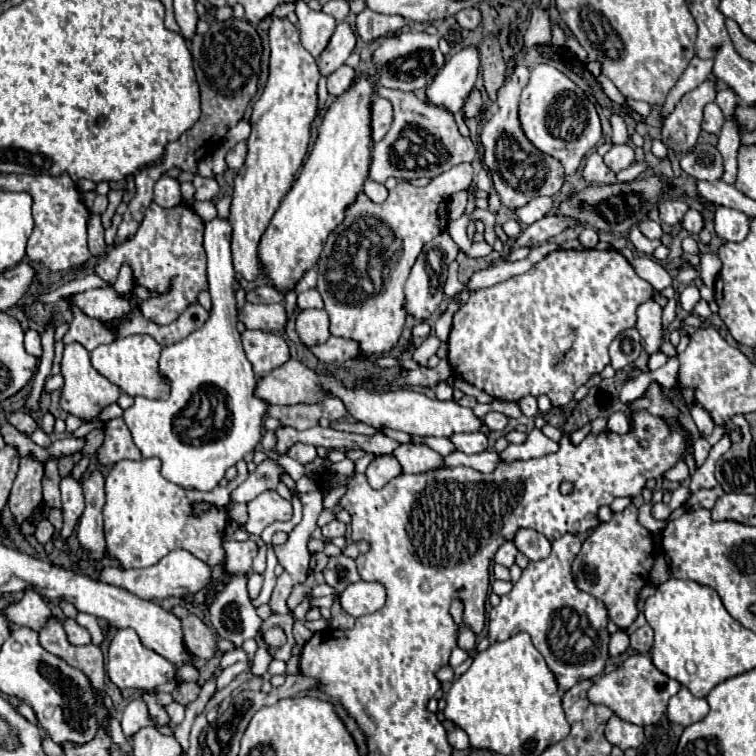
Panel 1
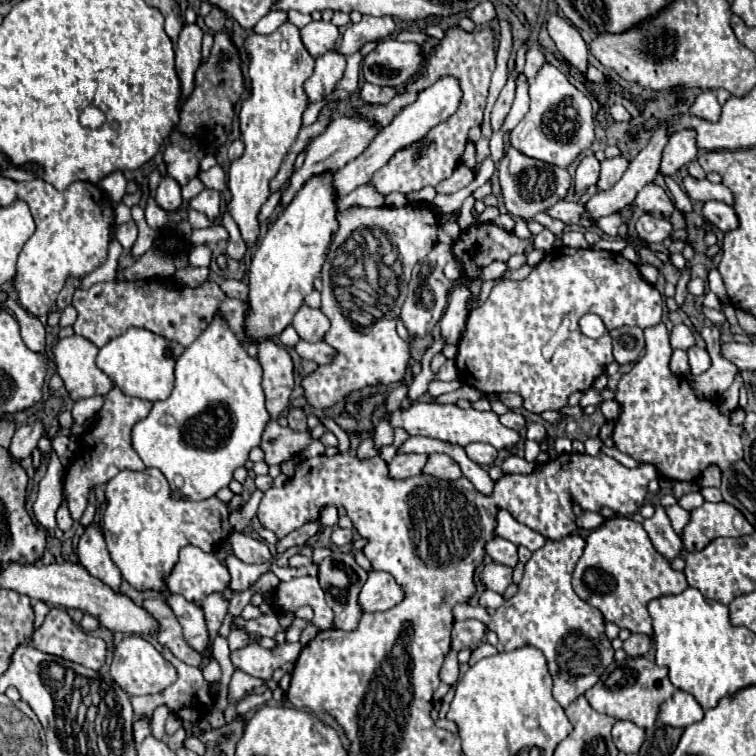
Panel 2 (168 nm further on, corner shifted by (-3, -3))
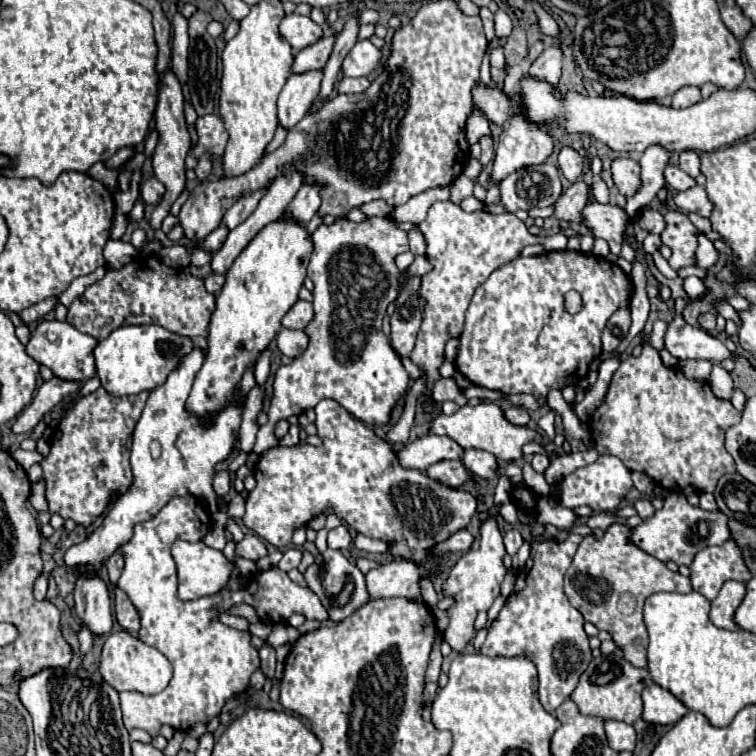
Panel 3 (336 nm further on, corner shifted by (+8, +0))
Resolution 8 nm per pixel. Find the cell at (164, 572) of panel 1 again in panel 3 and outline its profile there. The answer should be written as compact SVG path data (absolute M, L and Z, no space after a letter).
M175 540L171 546L171 556L177 564L179 572L179 598L181 600L195 600L201 596L217 594L221 588L227 586L231 574L233 574L233 562L223 556L223 552L209 548L203 540L199 542L187 542L187 540Z

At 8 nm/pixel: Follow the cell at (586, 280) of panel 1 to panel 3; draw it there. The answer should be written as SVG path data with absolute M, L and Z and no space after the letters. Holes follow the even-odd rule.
M543 252L531 258L517 258L495 270L473 294L465 314L465 328L459 338L459 356L455 368L473 384L505 394L531 394L545 404L547 392L579 384L589 370L593 358L601 356L601 332L609 316L617 308L629 308L631 282L627 274L605 258L585 256L581 252ZM569 290L581 292L585 306L579 314L569 314L563 308L563 294Z

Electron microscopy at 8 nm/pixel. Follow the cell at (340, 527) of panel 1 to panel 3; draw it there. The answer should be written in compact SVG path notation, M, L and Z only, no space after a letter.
M341 524L341 526L337 526L335 530L331 530L329 532L329 548L337 548L337 550L343 550L343 548L347 548L351 542L353 542L353 538L351 538L351 534L349 534L349 530Z

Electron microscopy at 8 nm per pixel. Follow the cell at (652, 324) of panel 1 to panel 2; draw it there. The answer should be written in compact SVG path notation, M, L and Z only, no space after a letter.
M664 323L644 329L644 337L646 337L646 353L632 367L632 371L622 375L614 397L622 405L622 413L616 421L612 435L616 447L640 463L654 463L662 477L674 481L698 481L700 473L708 465L718 465L720 469L728 469L734 461L742 457L742 439L740 439L742 427L732 427L728 423L728 417L720 413L718 405L714 405L712 401L698 399L692 393L690 383L688 381L682 383L682 379L670 371L668 361L672 355L672 347Z

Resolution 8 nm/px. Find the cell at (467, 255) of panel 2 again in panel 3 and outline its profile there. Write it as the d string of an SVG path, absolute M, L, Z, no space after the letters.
M435 202L429 208L427 218L419 224L421 234L427 244L427 258L433 269L421 276L419 294L425 300L423 324L417 332L417 344L409 358L425 374L425 396L423 410L427 414L435 412L435 402L431 400L433 384L441 378L439 368L445 360L445 344L451 338L459 338L465 324L465 310L473 298L477 286L481 286L495 268L505 266L507 262L521 256L521 250L527 244L541 244L547 252L559 252L567 246L567 236L557 232L551 236L533 236L529 234L525 222L515 214L497 214L497 218L485 210L465 212L453 202Z

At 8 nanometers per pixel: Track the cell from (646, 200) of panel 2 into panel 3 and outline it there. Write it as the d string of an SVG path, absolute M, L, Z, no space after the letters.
M617 158L611 164L611 172L613 172L613 182L619 188L619 192L625 198L631 198L639 188L641 188L641 180L639 180L639 162L633 158Z

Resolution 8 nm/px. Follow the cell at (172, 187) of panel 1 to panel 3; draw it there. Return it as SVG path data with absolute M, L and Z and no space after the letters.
M149 178L141 186L141 198L145 204L157 204L165 194L165 186L157 178Z

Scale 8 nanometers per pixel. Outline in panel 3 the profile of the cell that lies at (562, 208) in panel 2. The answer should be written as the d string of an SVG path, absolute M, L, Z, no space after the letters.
M591 202L583 208L583 224L597 236L605 238L609 242L609 248L613 254L619 254L621 240L625 238L625 230L631 216L625 212L625 208L613 206L613 204L599 204Z

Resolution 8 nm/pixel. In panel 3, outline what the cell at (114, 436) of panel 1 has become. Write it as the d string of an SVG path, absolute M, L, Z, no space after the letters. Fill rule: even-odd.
M99 388L87 396L75 398L51 436L49 456L39 462L43 468L45 498L51 514L89 526L103 514L115 496L129 488L133 480L129 466L133 428L145 408L145 394L149 398L149 392L117 398L105 392L105 388ZM123 400L129 400L133 406L129 414L121 414L117 408Z

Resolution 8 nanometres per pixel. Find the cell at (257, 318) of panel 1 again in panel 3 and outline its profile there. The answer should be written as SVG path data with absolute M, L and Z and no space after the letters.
M137 256L121 270L107 270L105 278L89 286L83 296L75 298L69 306L67 322L77 330L103 340L113 330L127 324L157 324L169 332L205 338L211 312L215 310L215 296L203 286L203 280L165 266L157 256Z

